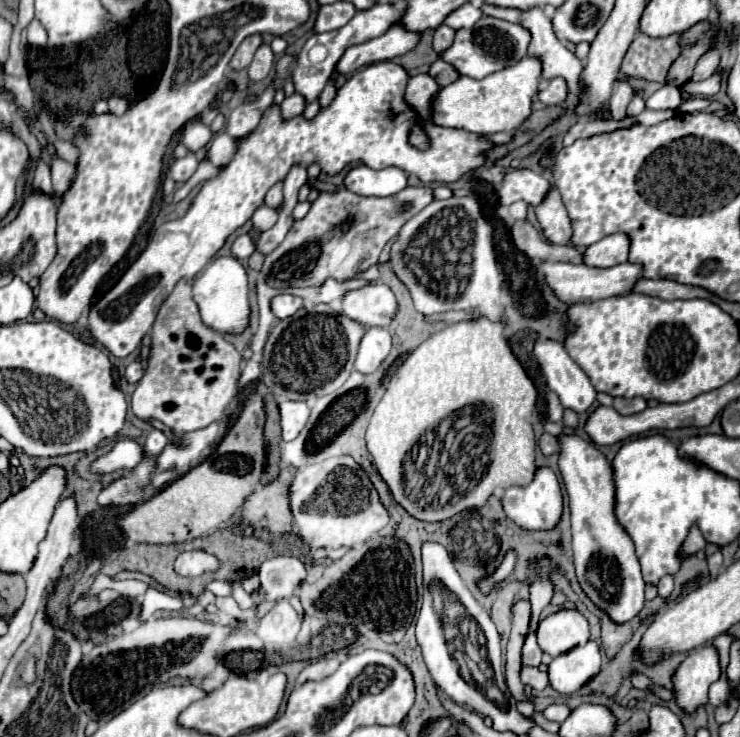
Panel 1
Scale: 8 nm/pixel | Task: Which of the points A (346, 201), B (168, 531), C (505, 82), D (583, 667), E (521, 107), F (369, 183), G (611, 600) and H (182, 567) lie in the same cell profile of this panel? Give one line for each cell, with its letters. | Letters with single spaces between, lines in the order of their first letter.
A
B
C E
D
F
G
H

